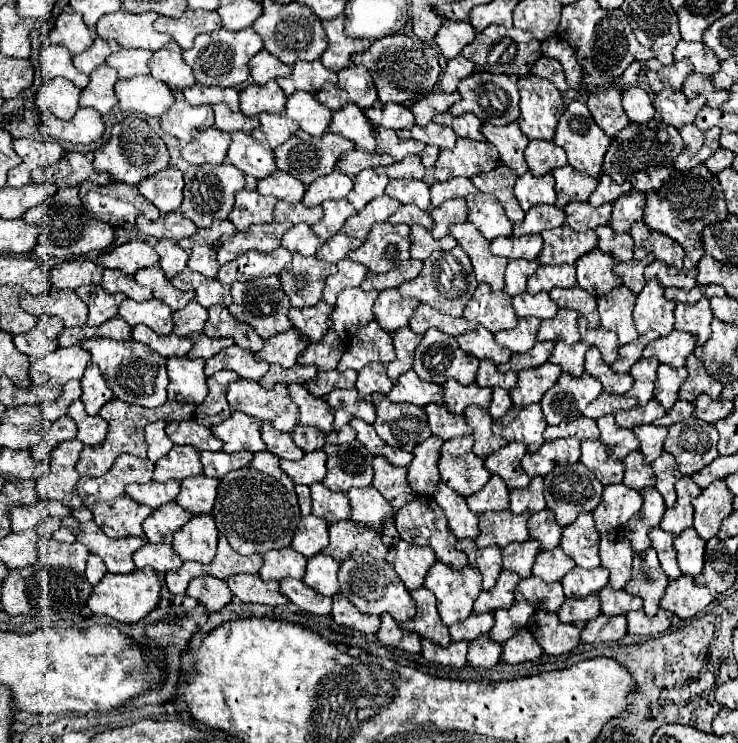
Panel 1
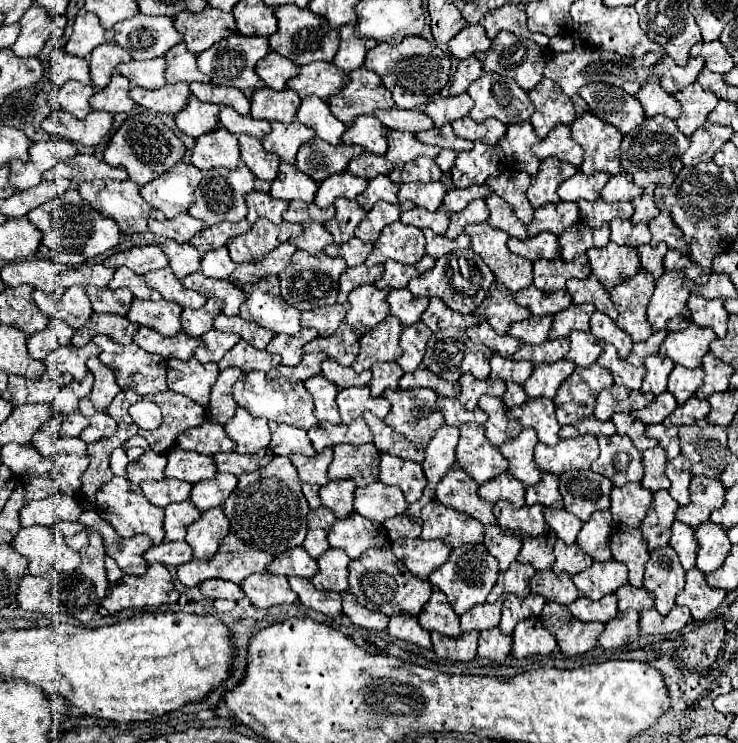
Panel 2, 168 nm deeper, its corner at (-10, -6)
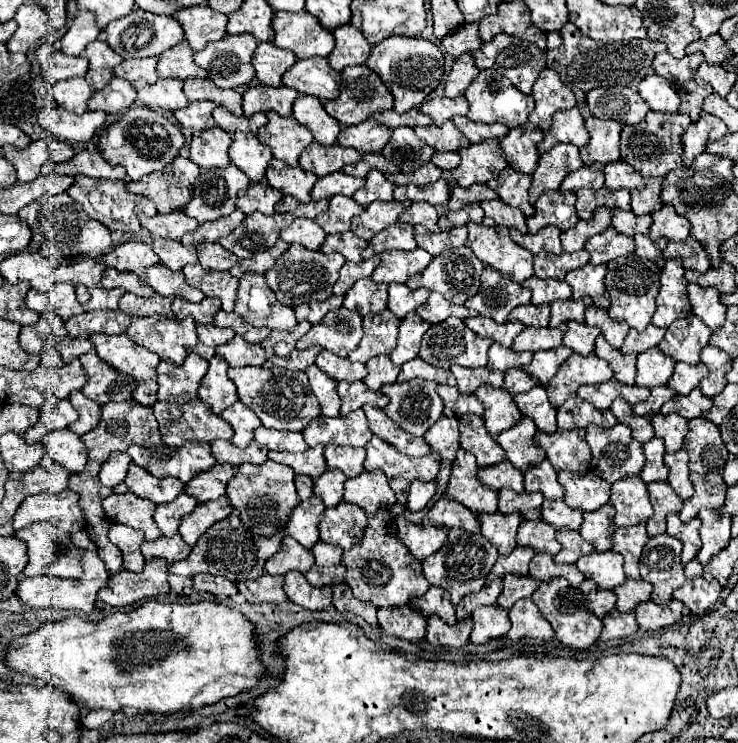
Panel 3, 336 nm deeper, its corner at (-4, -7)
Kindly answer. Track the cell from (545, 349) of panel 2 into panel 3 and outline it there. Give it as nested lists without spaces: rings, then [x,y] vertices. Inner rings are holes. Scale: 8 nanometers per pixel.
[[[565,325],[559,327],[525,327],[513,341],[513,351],[547,351],[561,345]]]

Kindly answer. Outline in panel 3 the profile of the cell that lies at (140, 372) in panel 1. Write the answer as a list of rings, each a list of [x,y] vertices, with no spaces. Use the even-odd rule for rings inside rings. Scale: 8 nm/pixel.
[[[95,333],[89,337],[95,345],[97,355],[111,367],[125,371],[137,379],[137,389],[133,399],[141,405],[153,405],[157,401],[157,383],[153,379],[153,371],[161,361],[157,355],[133,343],[125,333],[121,335],[107,335]]]

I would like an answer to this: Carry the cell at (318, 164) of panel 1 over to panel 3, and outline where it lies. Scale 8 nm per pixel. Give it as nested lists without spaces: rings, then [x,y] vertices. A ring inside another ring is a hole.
[[[311,143],[309,147],[305,147],[305,151],[299,157],[299,167],[303,171],[315,173],[317,177],[325,177],[329,173],[341,171],[345,165],[349,163],[357,163],[361,159],[361,155],[355,149],[349,147],[341,147],[341,145],[319,145],[319,143]]]

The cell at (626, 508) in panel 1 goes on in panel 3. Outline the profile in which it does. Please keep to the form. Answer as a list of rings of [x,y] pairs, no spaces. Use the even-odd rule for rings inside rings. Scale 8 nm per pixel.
[[[629,475],[617,483],[613,483],[613,493],[609,503],[615,507],[615,525],[631,527],[643,523],[653,515],[653,507],[649,503],[647,485],[639,475]]]

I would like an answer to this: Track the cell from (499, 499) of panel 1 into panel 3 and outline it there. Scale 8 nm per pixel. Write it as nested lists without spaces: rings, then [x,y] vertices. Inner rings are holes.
[[[509,461],[489,465],[489,467],[481,467],[479,477],[483,479],[485,485],[493,487],[495,491],[499,491],[503,487],[511,487],[517,493],[523,491],[523,473],[517,467],[513,467]]]

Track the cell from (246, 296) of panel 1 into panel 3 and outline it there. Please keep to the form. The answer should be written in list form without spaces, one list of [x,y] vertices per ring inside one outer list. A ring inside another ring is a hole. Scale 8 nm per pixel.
[[[257,273],[241,275],[235,313],[253,327],[291,331],[297,325],[295,311],[283,305],[265,283],[265,277]]]

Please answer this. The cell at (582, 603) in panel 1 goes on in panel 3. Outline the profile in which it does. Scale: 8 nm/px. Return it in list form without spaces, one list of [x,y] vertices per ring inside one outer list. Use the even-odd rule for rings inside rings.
[[[585,579],[579,585],[579,591],[585,595],[585,605],[589,607],[589,611],[593,611],[593,615],[597,615],[599,619],[603,619],[613,607],[615,607],[615,593],[609,589],[601,589],[595,581]]]

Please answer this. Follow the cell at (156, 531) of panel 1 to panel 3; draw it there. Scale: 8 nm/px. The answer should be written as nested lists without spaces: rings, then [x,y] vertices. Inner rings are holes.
[[[181,493],[177,499],[173,499],[171,503],[165,505],[157,505],[155,509],[155,523],[161,529],[163,535],[175,535],[179,529],[179,523],[185,515],[189,515],[193,511],[193,507],[197,507],[197,499],[193,499],[187,493]]]

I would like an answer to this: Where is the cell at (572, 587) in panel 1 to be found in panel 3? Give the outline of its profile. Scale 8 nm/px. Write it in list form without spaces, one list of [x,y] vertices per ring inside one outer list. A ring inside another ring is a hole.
[[[593,551],[585,557],[581,557],[577,563],[581,573],[585,573],[587,579],[593,579],[599,583],[601,589],[615,589],[625,581],[623,571],[623,559],[615,551]]]

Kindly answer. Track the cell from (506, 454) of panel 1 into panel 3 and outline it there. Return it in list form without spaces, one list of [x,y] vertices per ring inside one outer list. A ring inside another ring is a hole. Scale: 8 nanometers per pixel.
[[[523,417],[517,425],[501,431],[497,437],[507,459],[521,471],[527,471],[529,465],[537,465],[545,459],[545,451],[535,443],[535,433],[535,423],[529,417]]]

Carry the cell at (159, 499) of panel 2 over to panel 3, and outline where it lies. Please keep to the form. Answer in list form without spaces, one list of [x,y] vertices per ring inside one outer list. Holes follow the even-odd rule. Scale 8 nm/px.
[[[129,463],[125,485],[129,487],[131,493],[139,497],[147,497],[153,503],[169,503],[185,489],[185,485],[179,479],[169,479],[169,477],[157,479],[149,475],[143,467],[137,467],[135,463]]]

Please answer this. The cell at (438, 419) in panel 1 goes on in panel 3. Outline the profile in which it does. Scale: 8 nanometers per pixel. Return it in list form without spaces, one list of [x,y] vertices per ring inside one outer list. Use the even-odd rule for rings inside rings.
[[[437,385],[437,393],[445,403],[445,415],[447,417],[461,417],[465,413],[475,413],[475,415],[483,415],[483,403],[477,399],[477,395],[463,395],[459,393],[457,387],[449,387],[449,385]]]

